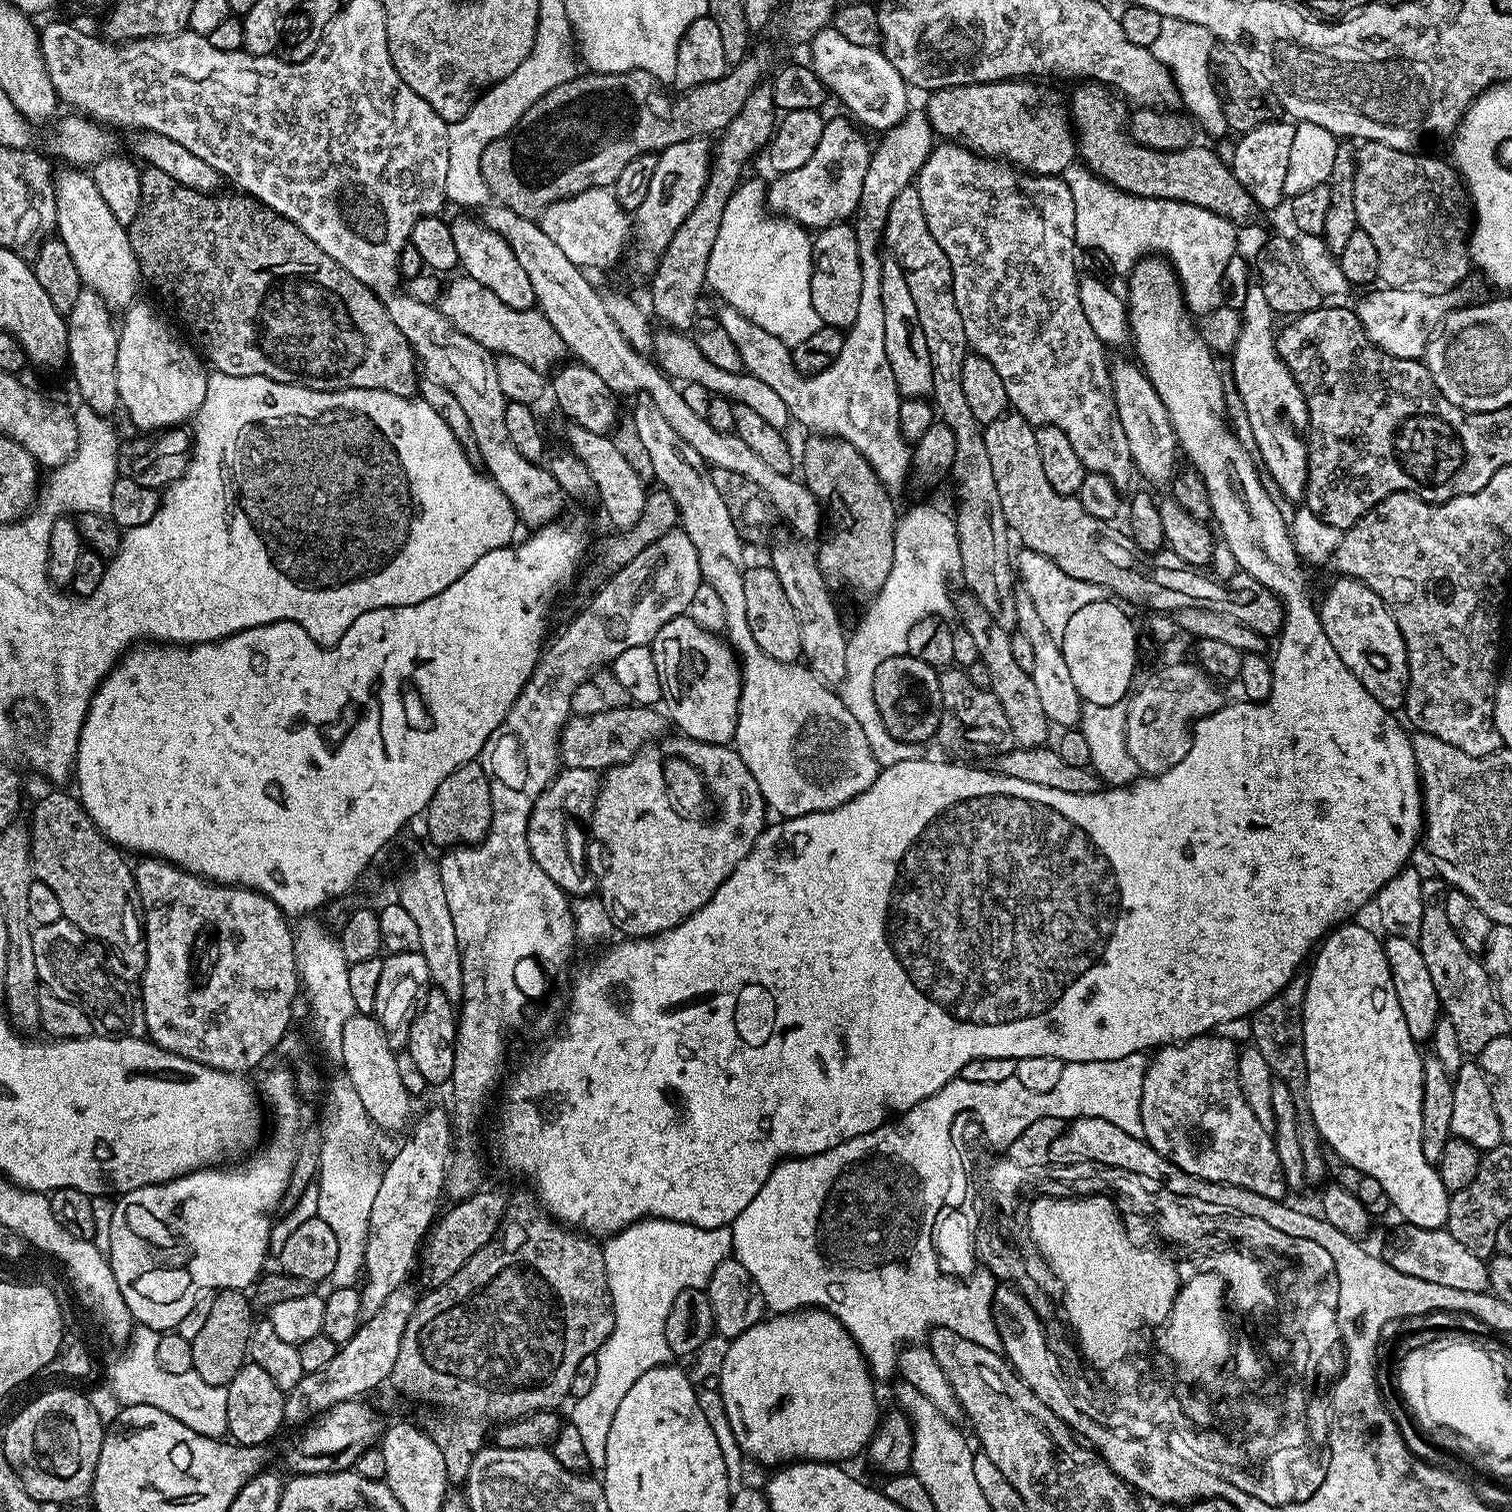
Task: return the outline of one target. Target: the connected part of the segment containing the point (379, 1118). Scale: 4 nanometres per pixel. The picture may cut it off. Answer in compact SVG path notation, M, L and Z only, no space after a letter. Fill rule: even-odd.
M355 1014L342 1030L342 1070L343 1075L353 1083L354 1090L366 1106L366 1113L377 1129L385 1128L396 1132L404 1123L409 1123L408 1115L412 1112L413 1097L402 1086L395 1062L396 1052L390 1046L384 1027L375 1015Z

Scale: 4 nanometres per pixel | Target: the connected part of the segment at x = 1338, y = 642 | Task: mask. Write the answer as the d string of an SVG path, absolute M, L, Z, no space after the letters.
M1340 576L1325 594L1324 601L1319 601L1318 611L1330 646L1338 650L1338 658L1346 662L1354 678L1358 678L1358 682L1384 708L1403 709L1408 699L1408 651L1398 630L1398 622L1382 598L1360 580Z

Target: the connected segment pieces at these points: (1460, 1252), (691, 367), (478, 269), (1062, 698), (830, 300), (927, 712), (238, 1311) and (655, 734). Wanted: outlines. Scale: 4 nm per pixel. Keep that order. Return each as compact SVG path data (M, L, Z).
M1403 1223L1388 1238L1389 1243L1380 1252L1381 1259L1399 1273L1416 1280L1434 1282L1440 1288L1463 1290L1472 1295L1489 1291L1487 1261L1470 1253L1446 1228L1424 1228Z
M668 330L660 331L657 331L654 336L654 358L657 363L662 364L662 371L665 376L669 378L681 376L681 381L704 384L708 392L726 394L729 400L742 402L746 406L752 407L755 413L762 414L766 421L774 425L784 426L784 423L789 423L790 417L782 398L778 398L778 394L774 394L772 387L766 386L766 382L749 376L743 370L731 372L712 365L710 361L705 360L702 351L698 350L698 346L695 345L691 335L685 334L683 331L678 330L674 333Z
M460 216L451 221L454 247L458 250L463 275L474 278L474 282L482 282L486 290L494 290L494 294L498 294L498 298L502 298L506 306L514 306L514 310L533 307L536 304L534 286L530 286L530 277L526 270L522 270L522 262L518 262L514 250L510 248L504 236L499 236L487 224L476 220Z
M1028 590L1017 591L1016 605L1018 606L1016 628L1019 635L1024 636L1026 642L1030 642L1030 646L1034 649L1034 666L1031 674L1034 678L1034 687L1038 689L1038 699L1042 701L1042 710L1046 710L1046 718L1053 725L1061 724L1059 727L1064 730L1079 725L1082 701L1078 694L1078 686L1074 686L1060 646L1050 638L1049 631L1038 616L1038 606L1033 599L1033 593Z
M845 222L819 229L812 241L810 302L814 302L821 325L841 330L851 328L854 318L858 318L858 294L862 294L862 262L855 227Z
M907 654L886 659L874 677L874 699L886 730L897 740L922 743L931 741L939 733L942 718L940 672L926 662Z
M226 1288L212 1296L210 1315L206 1318L198 1336L191 1340L193 1352L192 1370L202 1376L203 1381L215 1387L227 1386L234 1374L246 1362L248 1340L254 1327L254 1309L243 1291Z
M629 706L605 708L589 716L572 716L560 732L560 759L563 767L599 773L619 764L628 764L630 758L634 758L645 746L665 735L665 713L656 711L660 710L652 706Z

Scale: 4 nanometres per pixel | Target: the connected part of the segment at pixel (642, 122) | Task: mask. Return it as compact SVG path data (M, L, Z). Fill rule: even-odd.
M760 44L757 48L755 45L754 51L745 56L742 62L731 65L722 78L681 91L677 100L672 100L662 81L648 72L577 75L570 82L562 82L562 86L554 86L550 94L526 110L524 117L508 135L486 146L482 154L482 176L489 193L495 199L497 196L500 199L497 201L503 207L514 210L514 214L524 216L527 220L536 220L546 208L567 196L591 188L612 188L618 174L622 174L622 170L626 170L634 158L647 152L659 154L674 142L712 138L723 132L726 126L730 126L738 110L742 110L746 98L750 98L753 90L761 87L763 80L760 79L773 71L772 63L775 60L776 52L770 45Z

